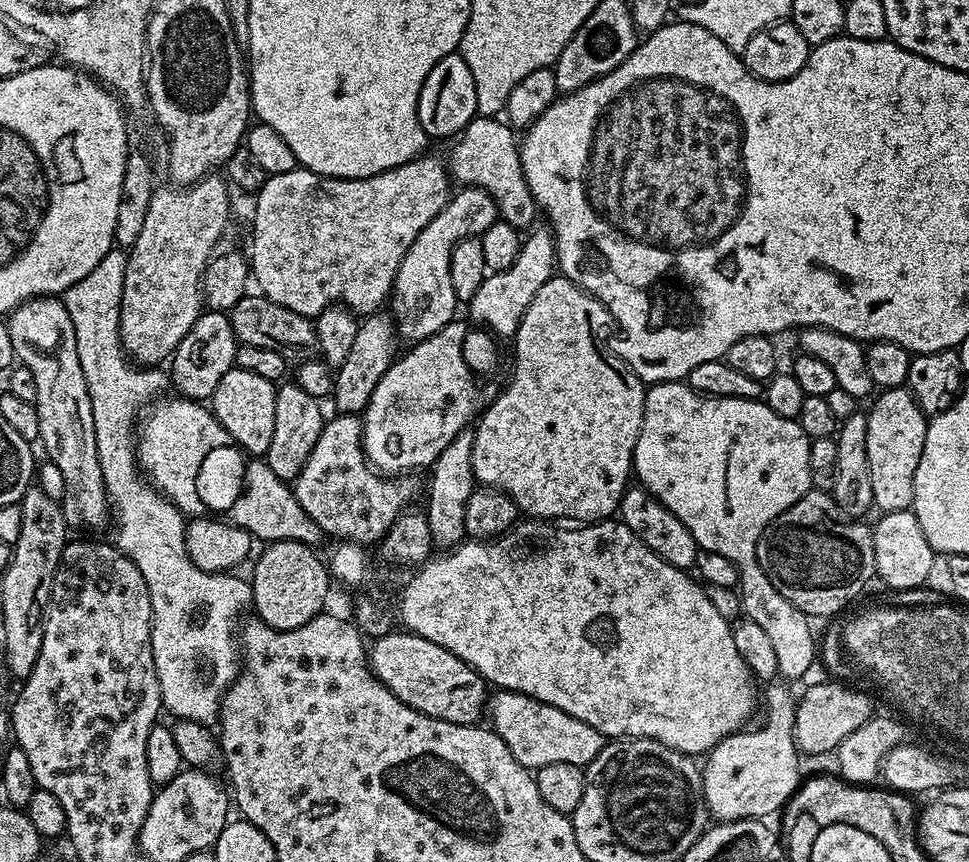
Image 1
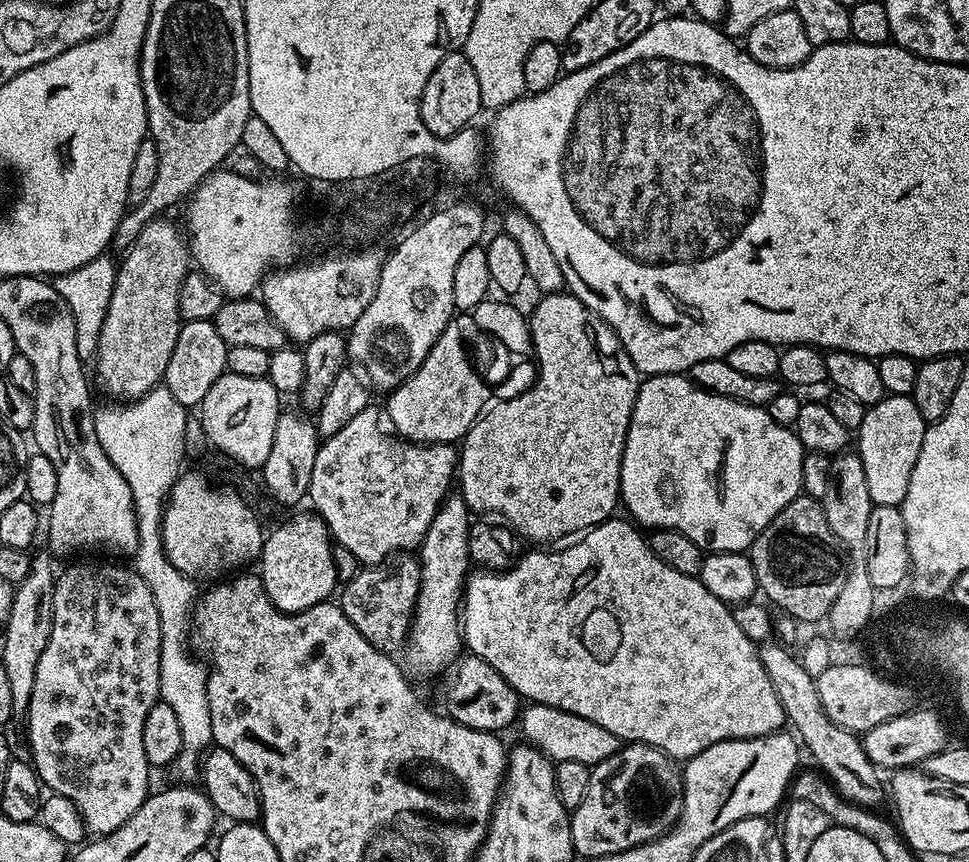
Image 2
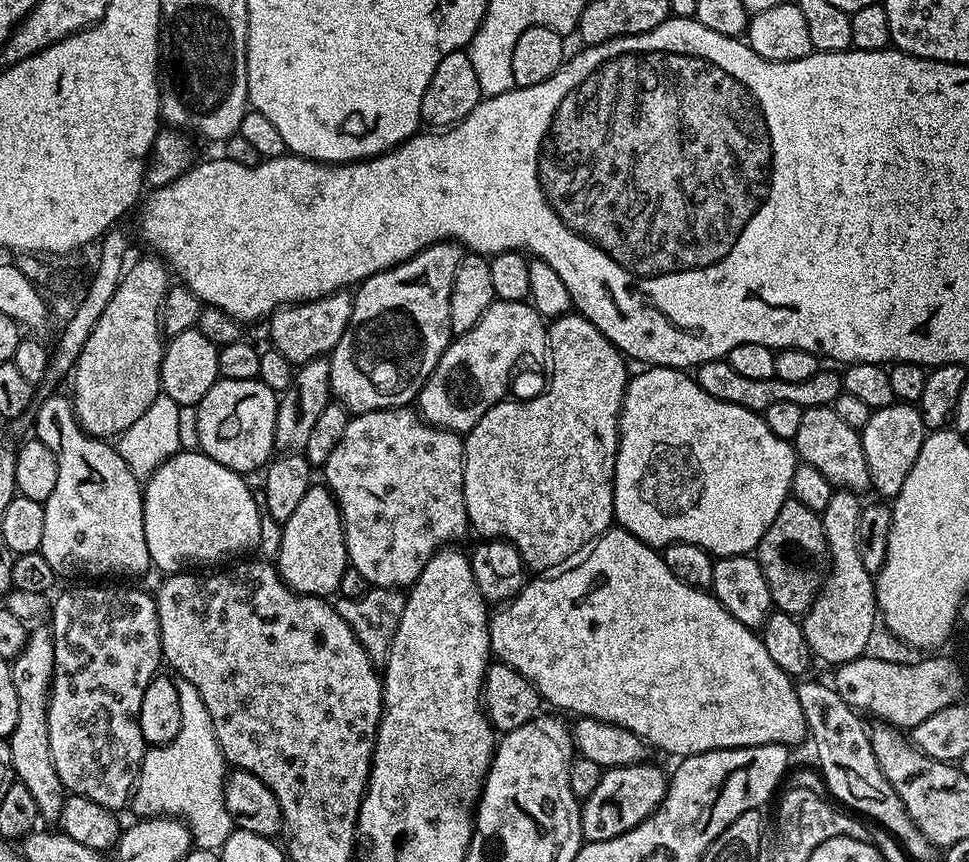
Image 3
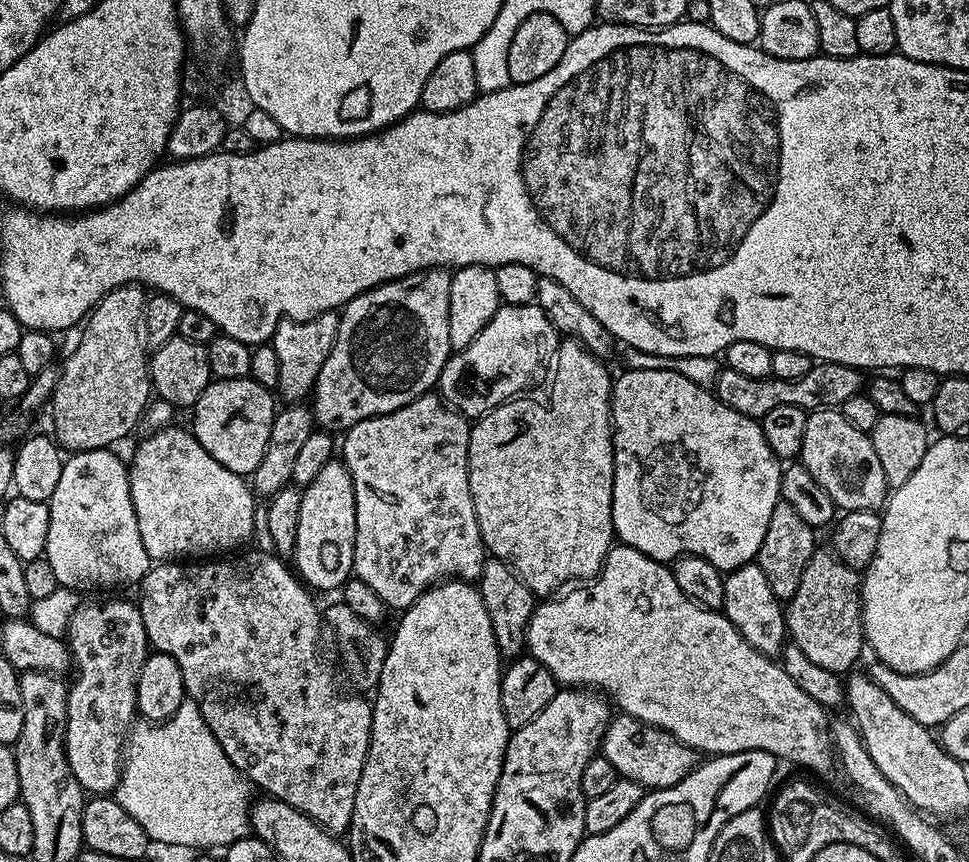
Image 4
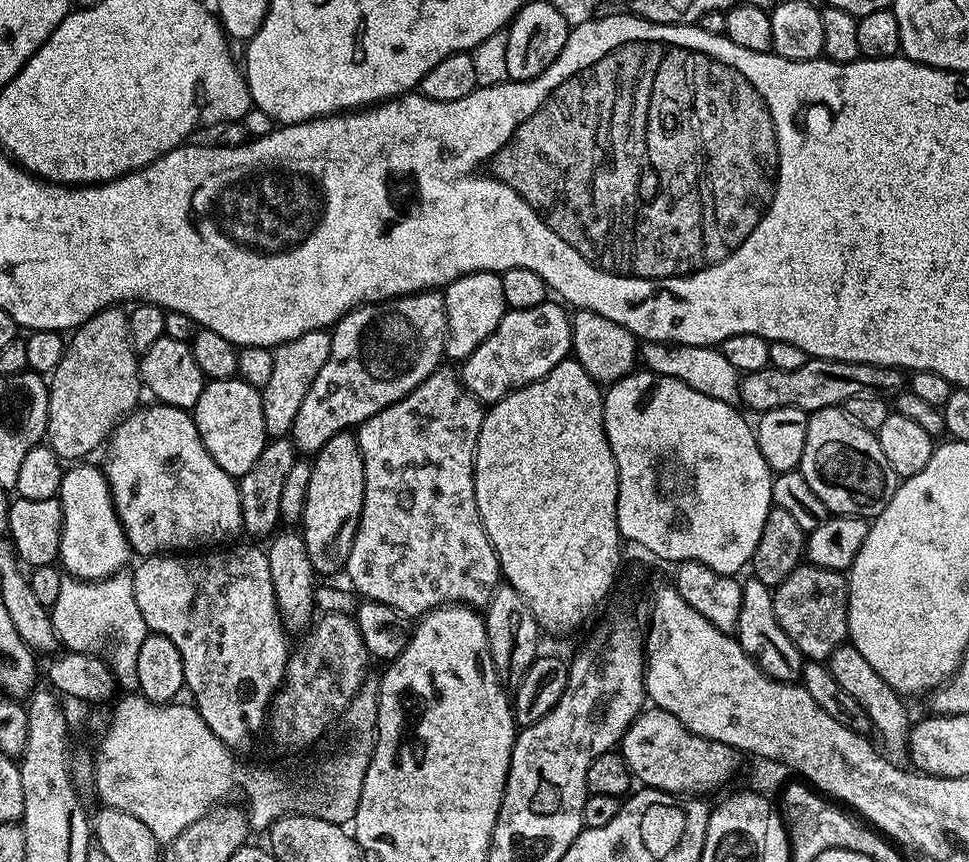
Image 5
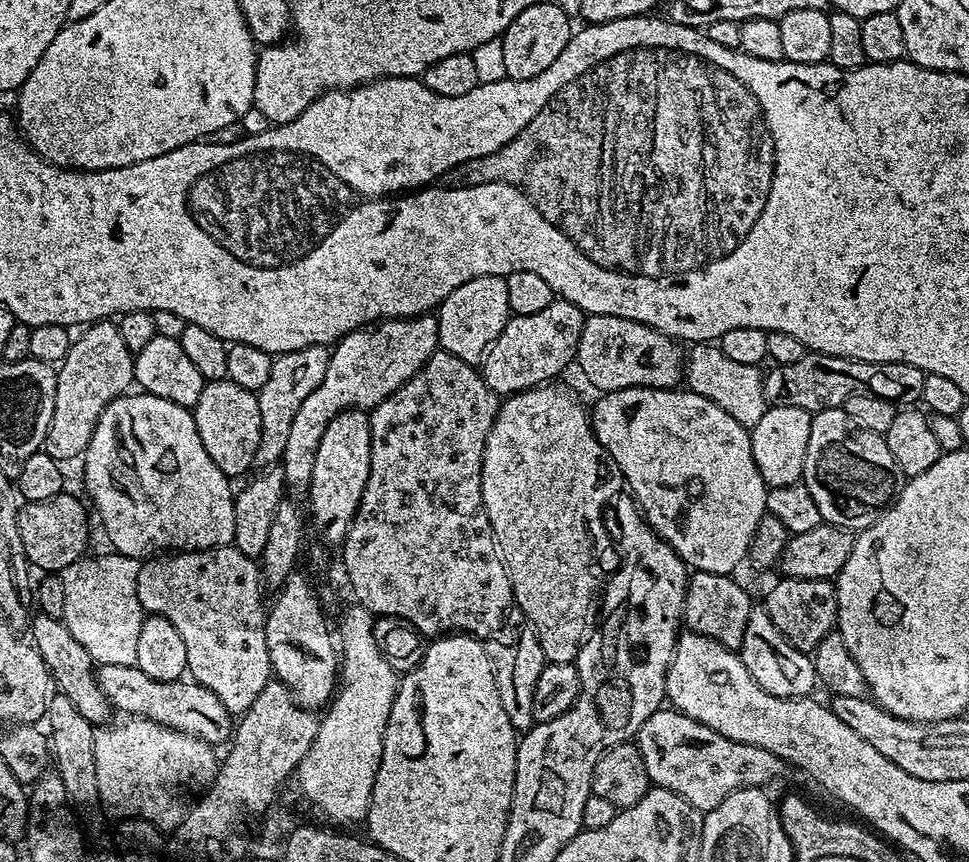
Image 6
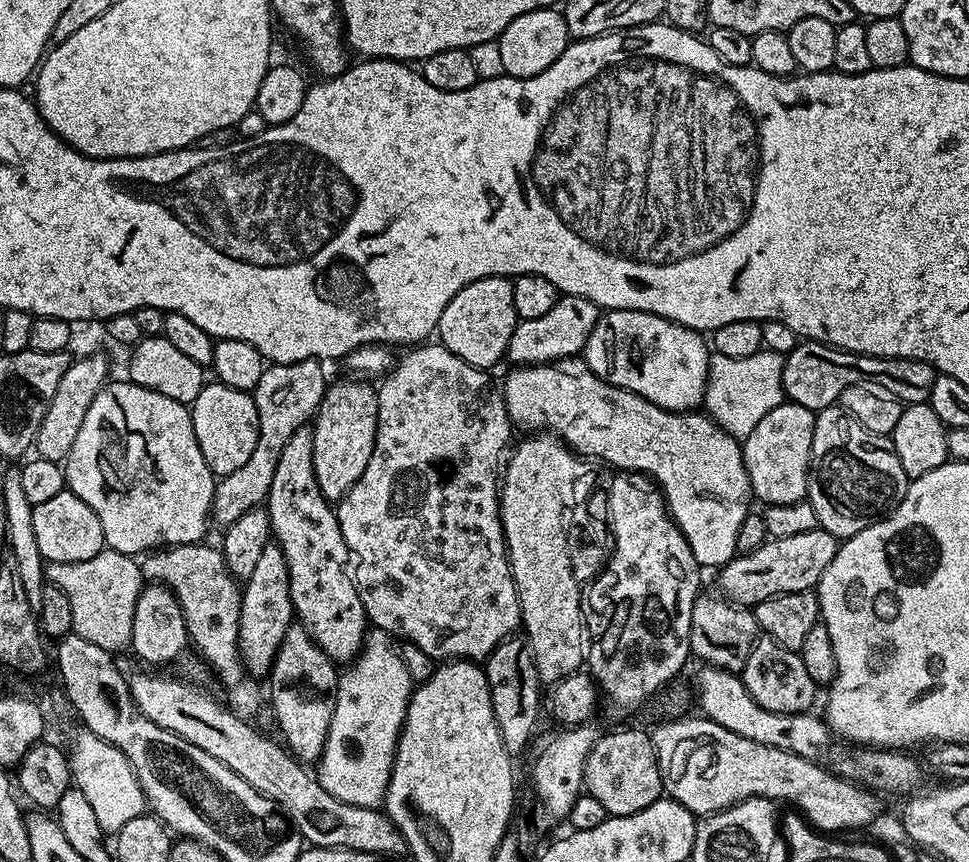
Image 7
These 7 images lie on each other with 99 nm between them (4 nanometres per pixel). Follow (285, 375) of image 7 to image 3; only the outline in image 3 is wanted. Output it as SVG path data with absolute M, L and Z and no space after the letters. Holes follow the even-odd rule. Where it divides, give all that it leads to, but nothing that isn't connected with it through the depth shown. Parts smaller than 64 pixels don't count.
M348 290L332 292L317 300L305 300L302 304L289 304L277 308L272 313L268 324L268 336L271 347L277 348L292 365L299 366L327 357L338 346L338 338L346 330L352 313L353 293Z

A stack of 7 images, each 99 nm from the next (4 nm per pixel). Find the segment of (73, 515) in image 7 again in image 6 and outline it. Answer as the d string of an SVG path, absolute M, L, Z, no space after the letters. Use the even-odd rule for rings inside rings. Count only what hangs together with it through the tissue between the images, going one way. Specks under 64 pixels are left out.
M59 492L54 498L46 498L46 502L27 502L18 514L18 534L22 534L24 553L29 565L33 569L41 568L41 573L59 574L87 553L84 551L88 548L89 509L83 499L80 501L78 497L71 496L70 492Z

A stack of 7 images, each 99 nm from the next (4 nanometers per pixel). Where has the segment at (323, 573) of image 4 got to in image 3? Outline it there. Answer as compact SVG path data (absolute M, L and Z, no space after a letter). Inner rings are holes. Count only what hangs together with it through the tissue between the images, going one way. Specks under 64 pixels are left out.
M324 486L308 488L294 514L283 521L281 528L284 529L280 532L280 549L274 563L285 584L301 596L331 597L331 592L339 589L342 574L350 565L344 523L332 493Z

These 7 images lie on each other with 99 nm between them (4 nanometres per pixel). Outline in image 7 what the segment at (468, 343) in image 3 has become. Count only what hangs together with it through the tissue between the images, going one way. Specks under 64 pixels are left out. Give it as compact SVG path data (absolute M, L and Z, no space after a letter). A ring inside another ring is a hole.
M561 295L548 313L517 323L508 343L507 363L512 366L552 364L555 360L565 360L567 356L580 356L601 315L602 309L590 298Z

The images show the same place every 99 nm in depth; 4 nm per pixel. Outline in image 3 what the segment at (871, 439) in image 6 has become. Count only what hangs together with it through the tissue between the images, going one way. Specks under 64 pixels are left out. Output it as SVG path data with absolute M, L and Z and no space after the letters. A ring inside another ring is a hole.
M835 407L806 408L802 414L802 422L798 425L798 434L794 441L797 457L810 466L818 466L822 474L832 483L833 489L847 490L857 494L869 491L872 479L866 466L866 454L862 450L860 432L846 426L842 418L838 418Z

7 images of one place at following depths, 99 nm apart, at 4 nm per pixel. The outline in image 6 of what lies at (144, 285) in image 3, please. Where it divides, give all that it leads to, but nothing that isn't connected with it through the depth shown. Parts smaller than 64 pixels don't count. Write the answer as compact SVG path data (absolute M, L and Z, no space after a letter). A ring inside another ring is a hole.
M111 319L101 320L94 324L89 324L83 329L80 337L76 336L71 341L69 352L63 361L56 368L56 397L50 407L54 410L54 418L50 418L50 430L46 430L46 438L42 451L50 454L50 458L67 462L75 458L83 457L88 449L90 438L94 434L94 426L98 426L98 418L102 410L111 400L116 400L119 396L125 395L129 391L128 387L133 387L134 377L132 375L132 362L134 354L126 350L126 342L122 342L119 323Z

